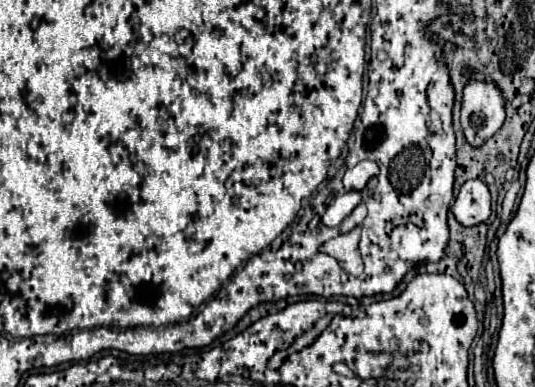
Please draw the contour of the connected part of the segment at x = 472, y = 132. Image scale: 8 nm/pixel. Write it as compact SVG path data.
M471 81L463 91L461 127L473 147L481 147L505 121L505 99L495 83Z

